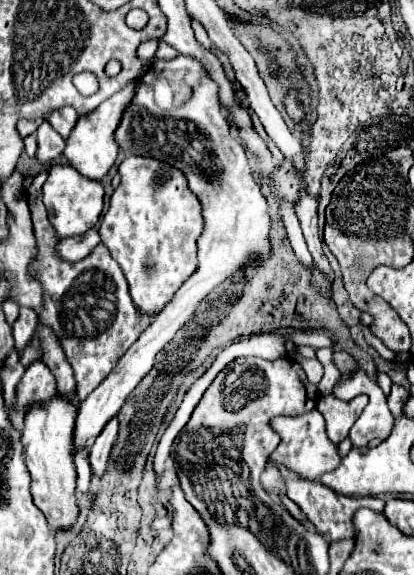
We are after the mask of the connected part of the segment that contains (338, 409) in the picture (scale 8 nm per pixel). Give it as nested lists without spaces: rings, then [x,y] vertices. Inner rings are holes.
[[[322,396],[316,402],[316,410],[324,416],[326,420],[326,434],[334,444],[340,444],[346,436],[356,418],[362,414],[364,406],[368,404],[368,396],[356,396],[348,402],[332,398],[332,396]]]

